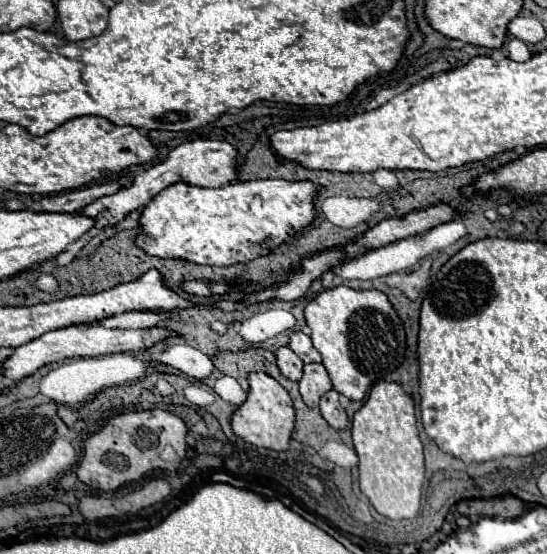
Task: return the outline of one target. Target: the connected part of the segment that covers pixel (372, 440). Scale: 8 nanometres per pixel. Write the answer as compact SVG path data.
M377 382L369 400L353 416L353 446L359 454L359 488L375 510L391 520L415 518L425 480L423 444L417 430L415 402L397 382Z

